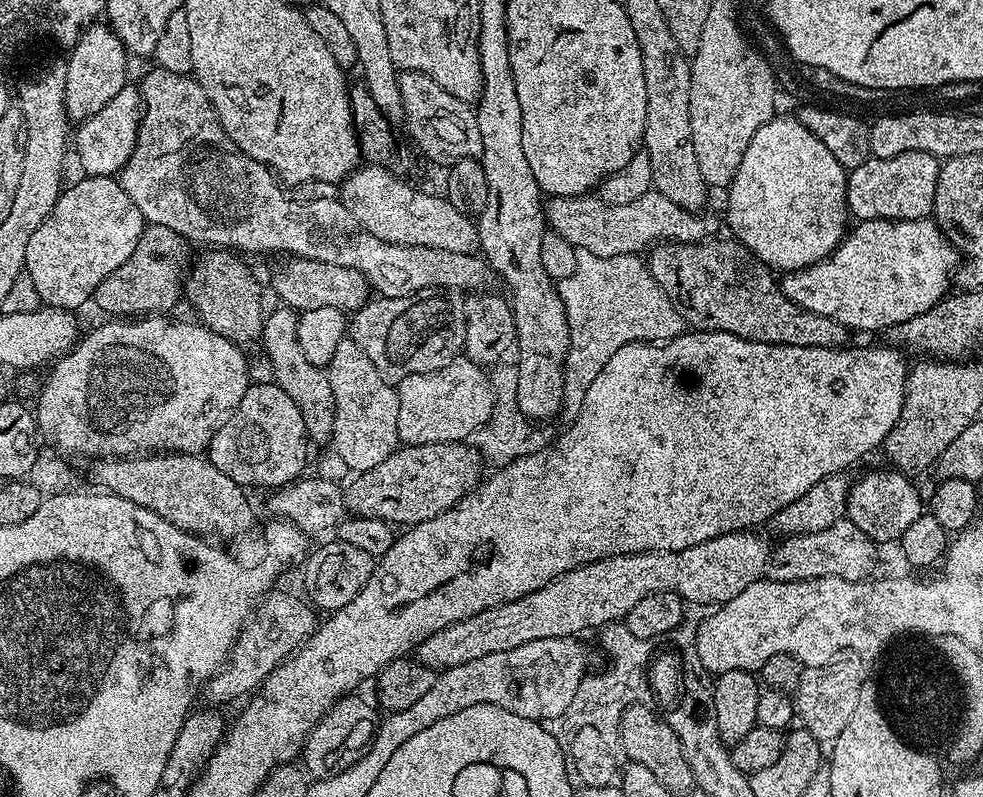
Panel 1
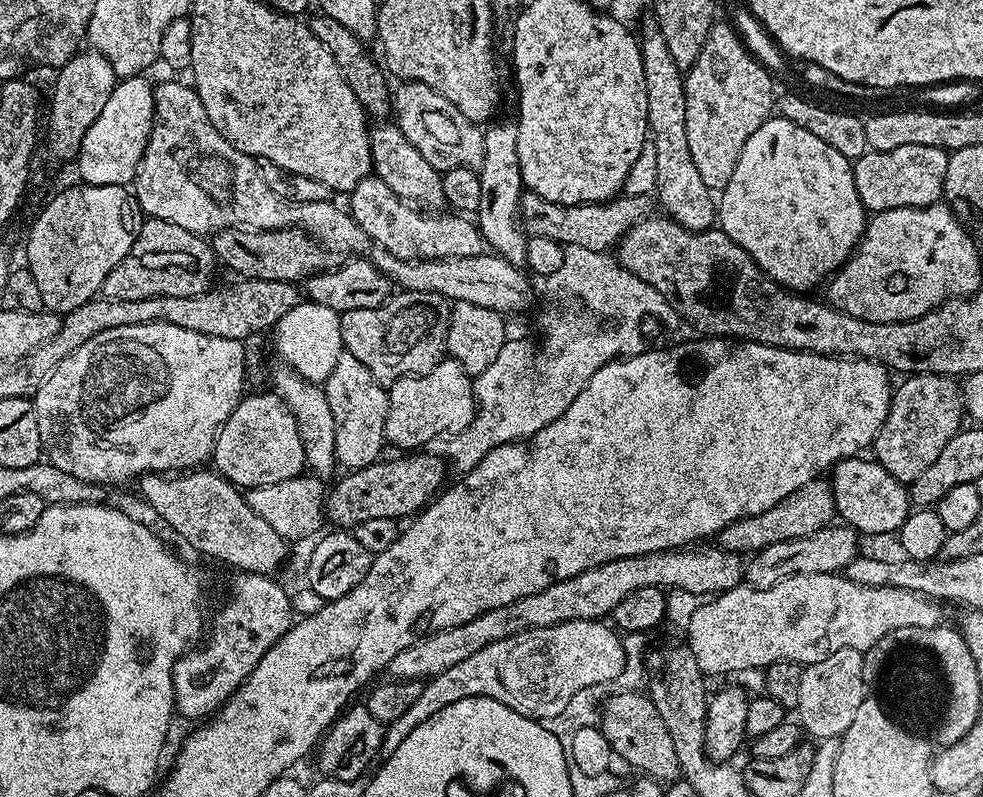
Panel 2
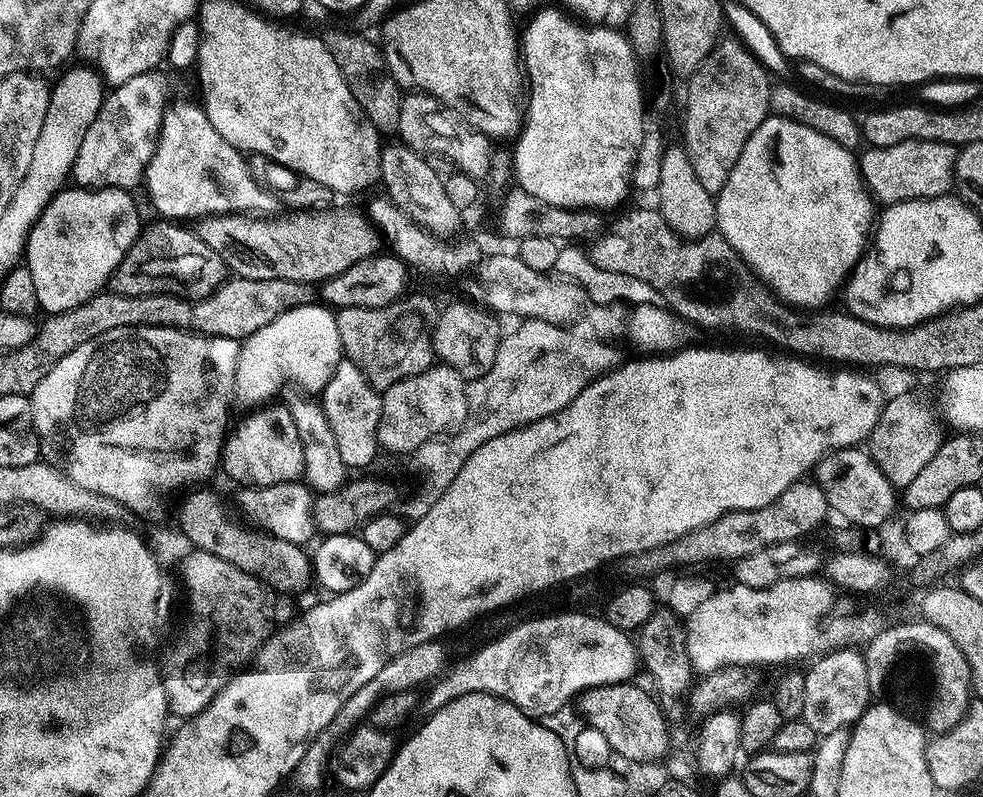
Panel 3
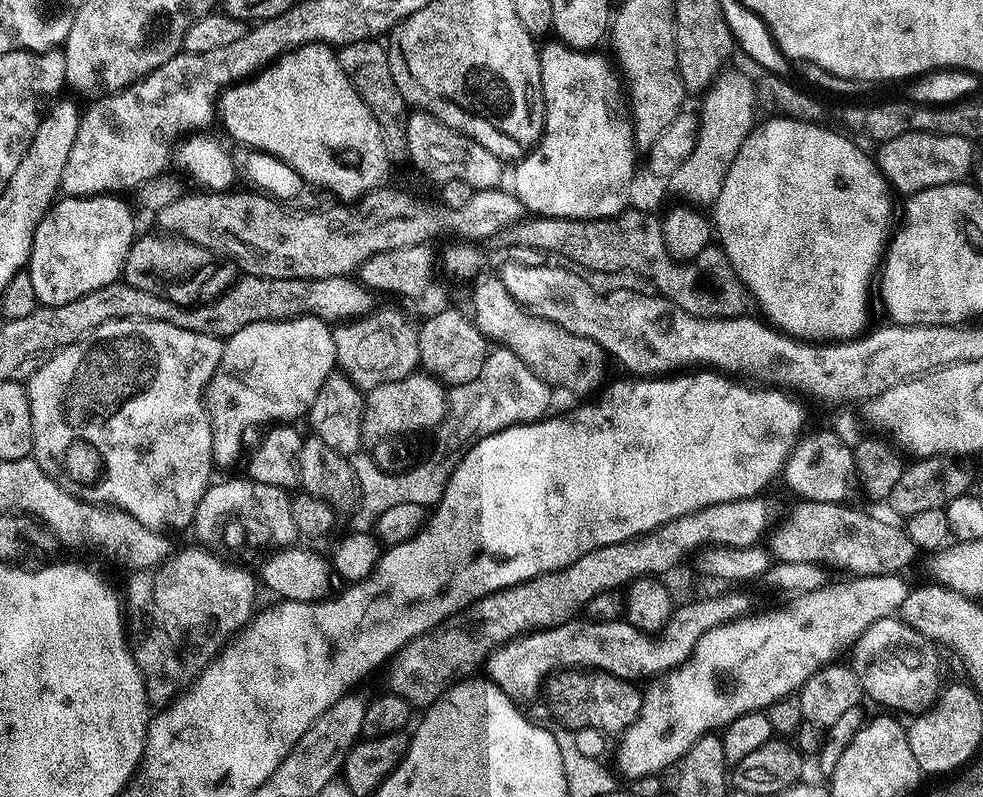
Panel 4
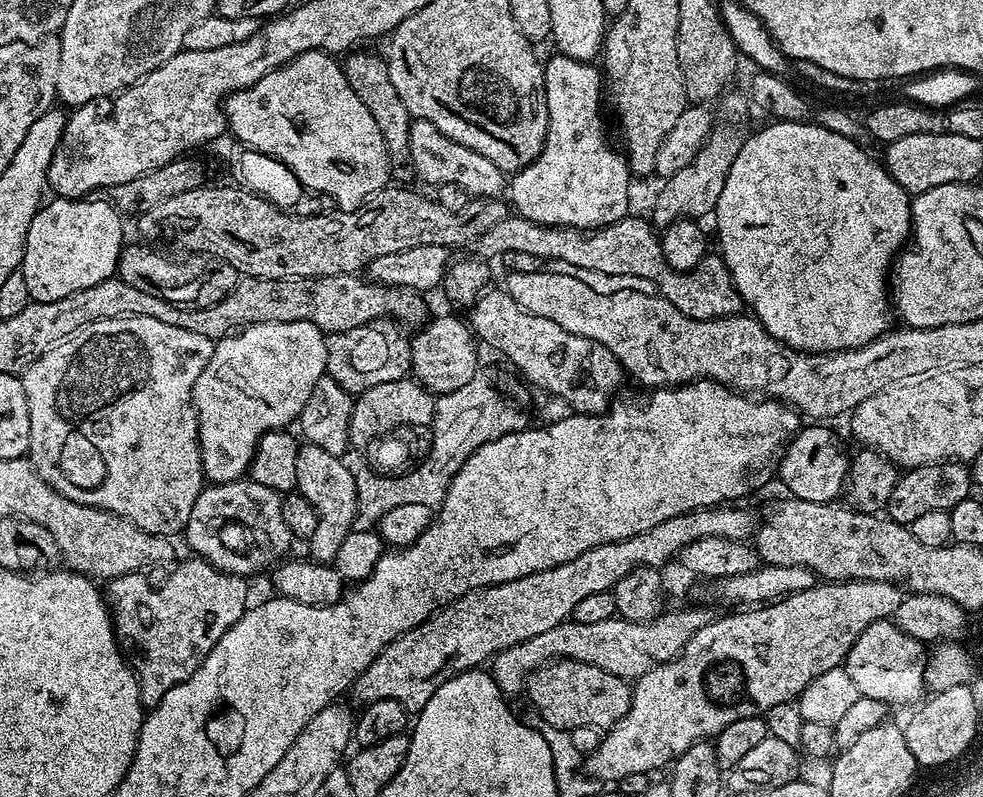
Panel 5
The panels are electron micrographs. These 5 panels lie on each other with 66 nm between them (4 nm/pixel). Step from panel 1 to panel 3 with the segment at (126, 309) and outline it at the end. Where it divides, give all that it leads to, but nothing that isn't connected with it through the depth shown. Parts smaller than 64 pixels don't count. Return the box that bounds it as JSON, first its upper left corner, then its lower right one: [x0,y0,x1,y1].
[111,218,230,302]

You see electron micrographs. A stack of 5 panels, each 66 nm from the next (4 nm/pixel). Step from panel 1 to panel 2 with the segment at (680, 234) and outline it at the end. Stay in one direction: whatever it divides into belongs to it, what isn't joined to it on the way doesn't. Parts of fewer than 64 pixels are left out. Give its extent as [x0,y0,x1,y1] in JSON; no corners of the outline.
[518,191,649,253]

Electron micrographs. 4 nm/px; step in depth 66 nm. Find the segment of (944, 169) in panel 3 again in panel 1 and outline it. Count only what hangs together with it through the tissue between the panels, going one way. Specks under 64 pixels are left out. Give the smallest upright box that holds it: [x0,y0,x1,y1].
[848,150,941,221]

